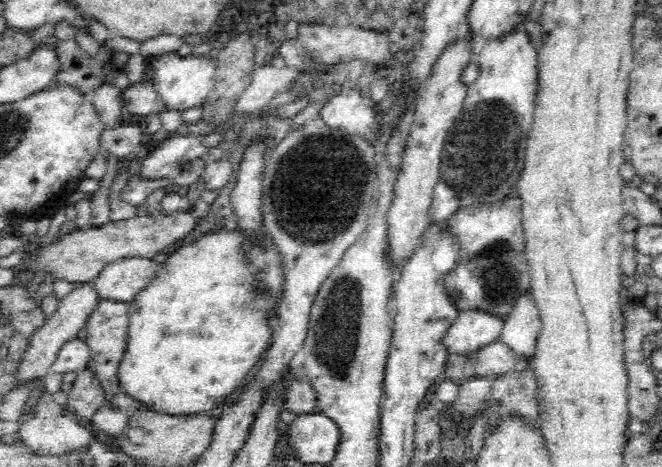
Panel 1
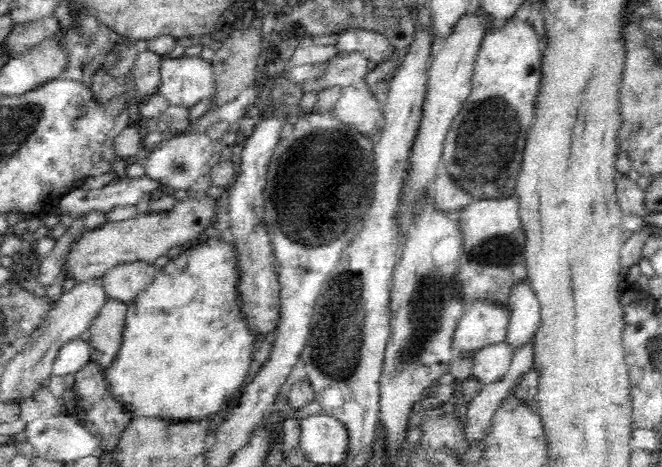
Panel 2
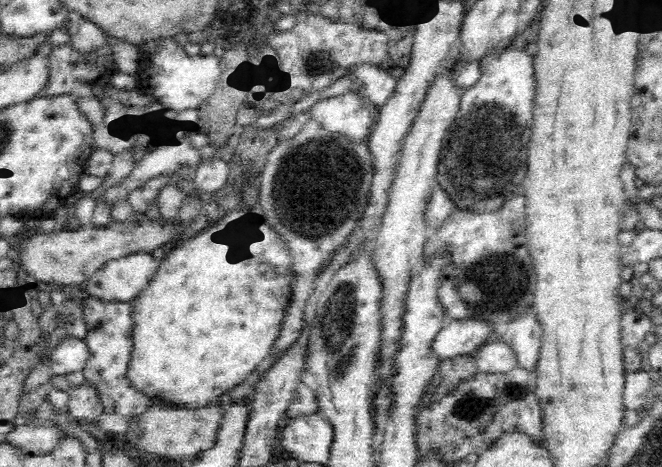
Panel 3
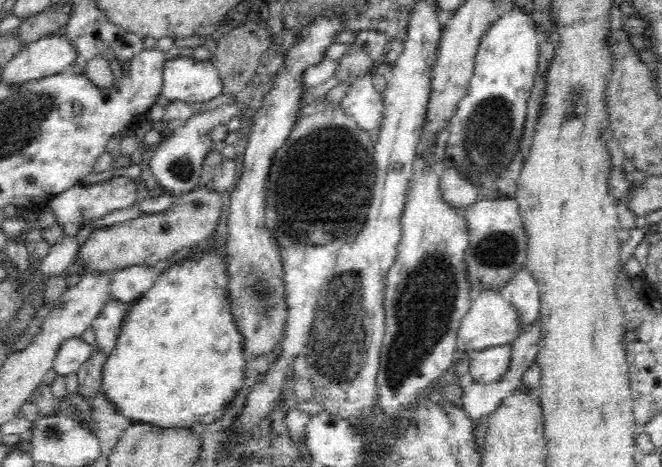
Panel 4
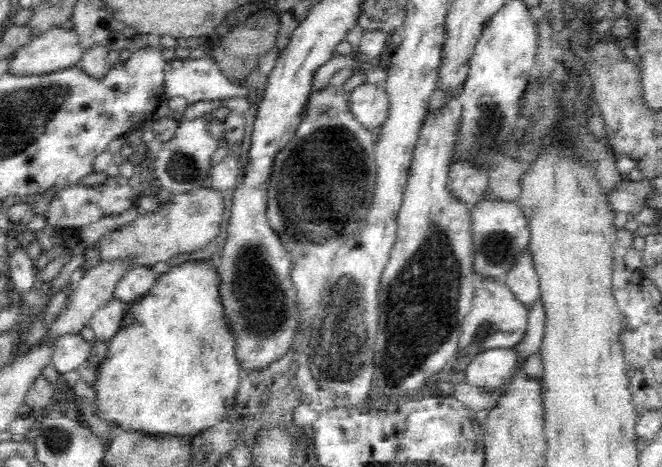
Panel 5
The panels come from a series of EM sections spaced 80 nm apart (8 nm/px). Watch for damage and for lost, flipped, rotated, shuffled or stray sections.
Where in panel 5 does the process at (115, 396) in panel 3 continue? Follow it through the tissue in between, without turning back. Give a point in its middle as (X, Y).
(107, 321)

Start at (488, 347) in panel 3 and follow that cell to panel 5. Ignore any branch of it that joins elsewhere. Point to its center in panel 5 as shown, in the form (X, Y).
(487, 372)

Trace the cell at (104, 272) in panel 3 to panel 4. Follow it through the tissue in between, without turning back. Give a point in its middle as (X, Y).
(130, 284)

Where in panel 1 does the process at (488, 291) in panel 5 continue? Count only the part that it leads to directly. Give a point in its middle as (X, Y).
(476, 329)

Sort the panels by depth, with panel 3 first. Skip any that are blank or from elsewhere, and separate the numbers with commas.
3, 1, 2, 4, 5

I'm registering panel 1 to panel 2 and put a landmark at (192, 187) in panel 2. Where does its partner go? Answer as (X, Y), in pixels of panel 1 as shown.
(192, 187)

